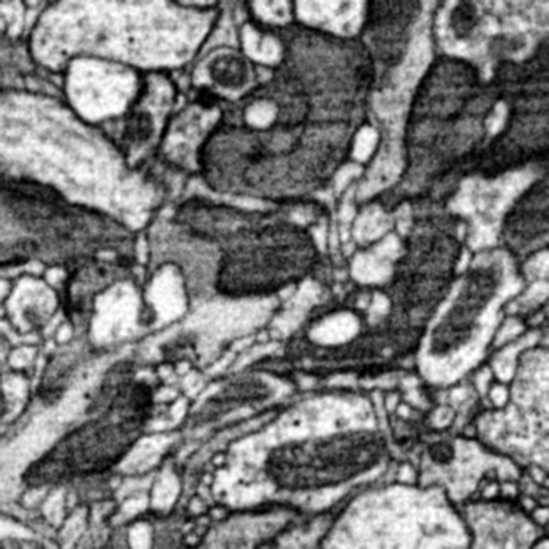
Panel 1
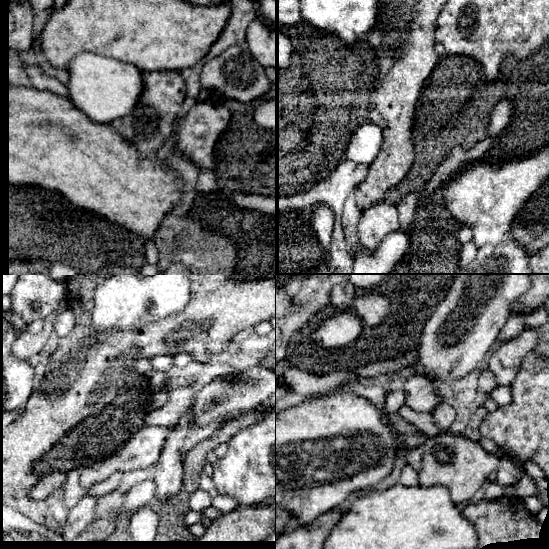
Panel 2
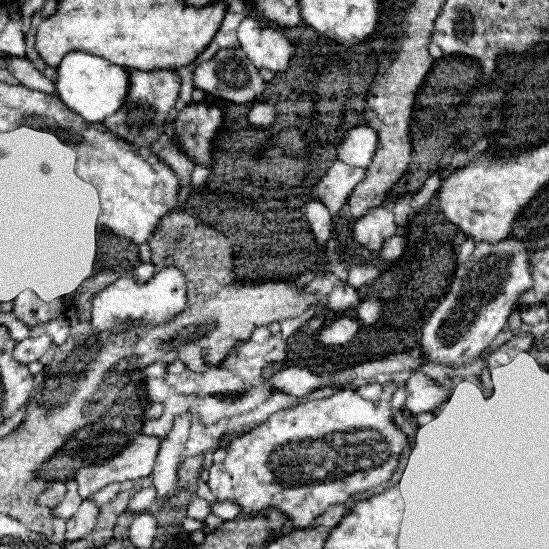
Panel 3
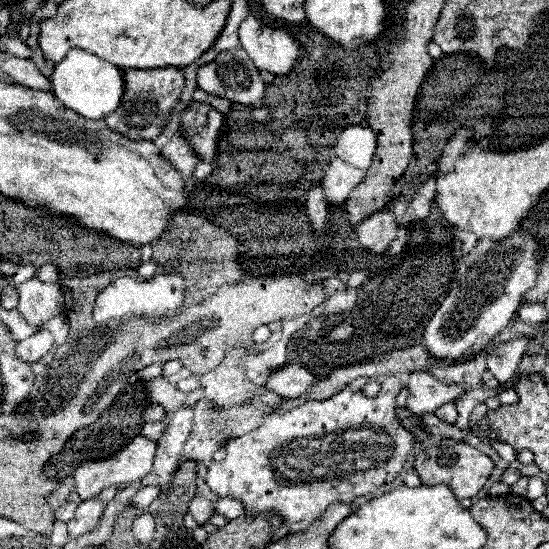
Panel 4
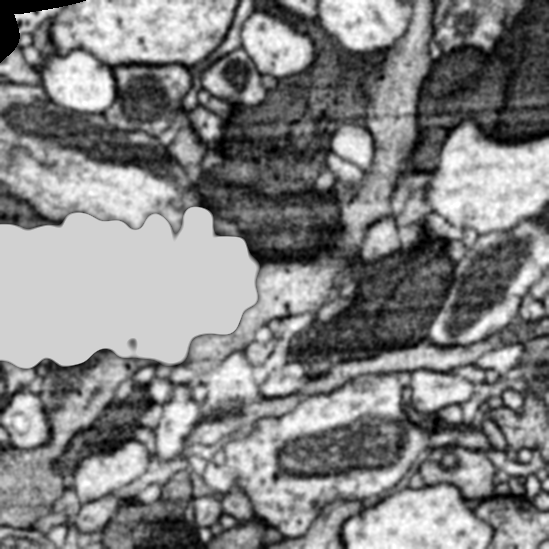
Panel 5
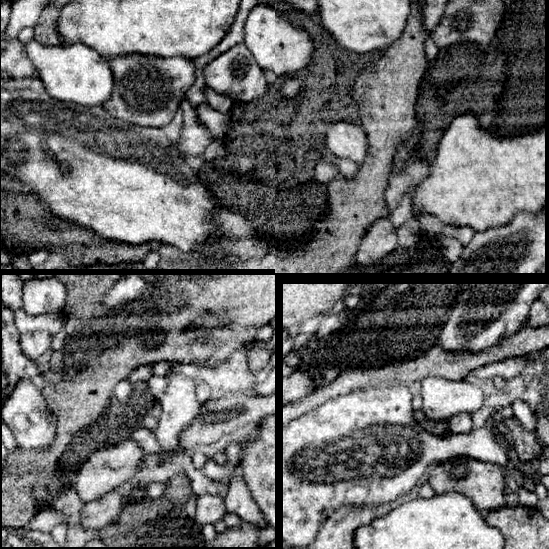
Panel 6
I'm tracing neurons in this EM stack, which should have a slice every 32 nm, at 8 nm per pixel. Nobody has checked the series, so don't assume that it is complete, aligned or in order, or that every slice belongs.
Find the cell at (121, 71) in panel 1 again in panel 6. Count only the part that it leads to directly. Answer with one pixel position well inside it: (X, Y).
(74, 73)

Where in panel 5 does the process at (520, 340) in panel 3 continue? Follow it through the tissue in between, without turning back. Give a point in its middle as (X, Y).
(500, 360)

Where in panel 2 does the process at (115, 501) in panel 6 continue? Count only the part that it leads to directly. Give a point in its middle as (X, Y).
(84, 514)

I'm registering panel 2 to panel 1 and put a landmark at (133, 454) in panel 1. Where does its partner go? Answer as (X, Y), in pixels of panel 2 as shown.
(135, 446)

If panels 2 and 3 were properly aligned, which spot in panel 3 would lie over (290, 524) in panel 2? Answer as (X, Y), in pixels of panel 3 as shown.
(289, 524)

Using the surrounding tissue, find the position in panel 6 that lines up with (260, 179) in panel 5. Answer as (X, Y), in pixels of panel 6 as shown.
(261, 173)

